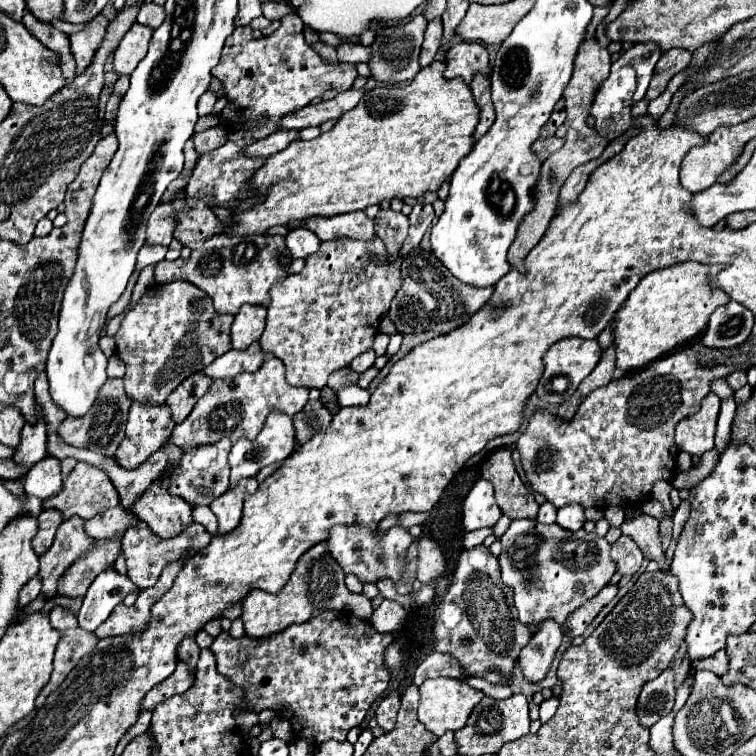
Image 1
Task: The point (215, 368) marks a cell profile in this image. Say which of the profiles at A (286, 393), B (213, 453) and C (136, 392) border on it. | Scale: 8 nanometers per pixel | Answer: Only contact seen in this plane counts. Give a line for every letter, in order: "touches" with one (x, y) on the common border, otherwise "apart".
A: touches (243, 372)
B: apart
C: touches (215, 358)

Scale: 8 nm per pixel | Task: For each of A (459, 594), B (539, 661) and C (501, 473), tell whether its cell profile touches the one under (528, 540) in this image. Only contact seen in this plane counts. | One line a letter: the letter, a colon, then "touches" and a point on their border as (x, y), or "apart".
A: touches (512, 598)
B: touches (553, 621)
C: touches (524, 518)

